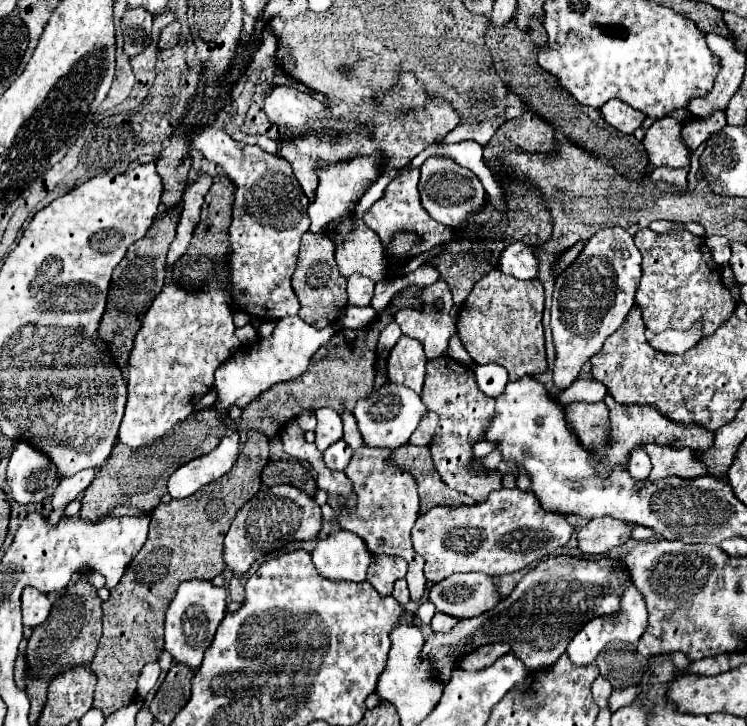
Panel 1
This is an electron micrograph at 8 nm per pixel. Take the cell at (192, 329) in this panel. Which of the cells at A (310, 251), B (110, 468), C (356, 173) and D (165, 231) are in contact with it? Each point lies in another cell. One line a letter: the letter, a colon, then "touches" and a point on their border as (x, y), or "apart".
A: touches (294, 272)
B: touches (155, 439)
C: touches (308, 216)
D: touches (140, 323)

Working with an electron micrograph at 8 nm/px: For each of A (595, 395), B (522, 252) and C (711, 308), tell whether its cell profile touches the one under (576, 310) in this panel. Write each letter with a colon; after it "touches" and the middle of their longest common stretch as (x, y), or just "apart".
A: touches (569, 385)
B: apart
C: touches (640, 267)

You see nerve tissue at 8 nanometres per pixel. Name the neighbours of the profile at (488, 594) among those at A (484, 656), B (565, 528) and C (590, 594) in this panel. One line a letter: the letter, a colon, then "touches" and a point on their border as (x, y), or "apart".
A: apart
B: touches (465, 572)
C: touches (482, 612)

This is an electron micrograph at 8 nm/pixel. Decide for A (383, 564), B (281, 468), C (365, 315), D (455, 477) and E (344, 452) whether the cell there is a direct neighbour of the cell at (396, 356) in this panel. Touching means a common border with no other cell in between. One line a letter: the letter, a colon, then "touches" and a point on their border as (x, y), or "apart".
A: apart
B: apart
C: apart
D: touches (424, 376)
E: apart

